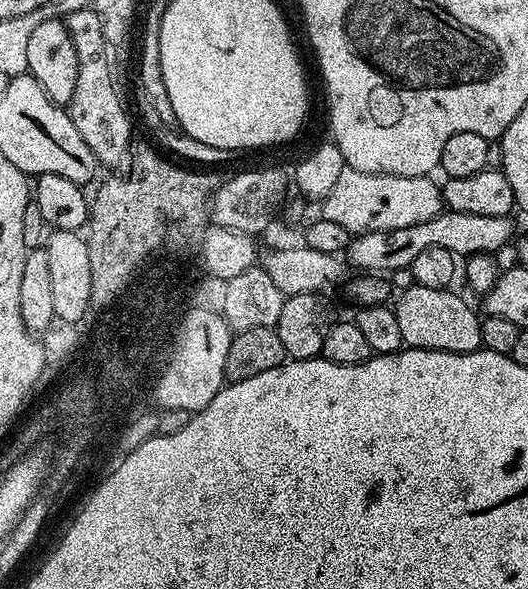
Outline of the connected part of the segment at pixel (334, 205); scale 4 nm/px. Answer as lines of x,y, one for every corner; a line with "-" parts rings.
346,165
331,193
321,202
319,216
338,223
353,236
419,225
437,217
445,208
444,193
432,180
429,176
373,175

